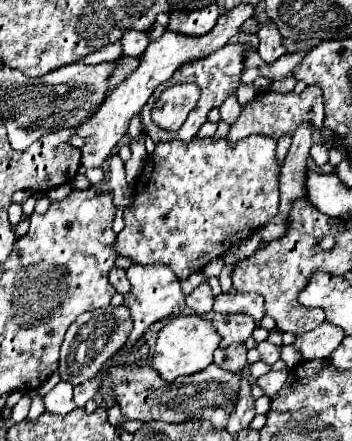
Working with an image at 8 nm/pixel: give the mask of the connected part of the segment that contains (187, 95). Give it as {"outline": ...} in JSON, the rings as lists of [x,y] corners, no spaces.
{"outline":[[[172,85],[162,91],[152,107],[152,121],[160,129],[180,129],[188,113],[194,109],[200,97],[200,87],[190,85]]]}

